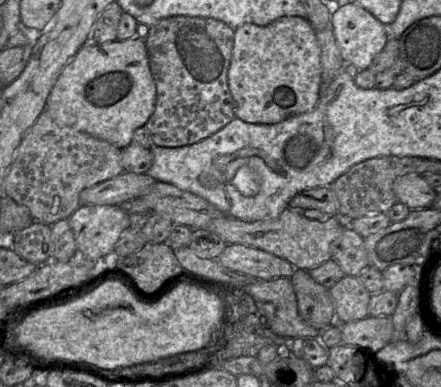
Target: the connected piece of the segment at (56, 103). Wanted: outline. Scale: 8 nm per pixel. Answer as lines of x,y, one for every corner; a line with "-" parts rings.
143,35
98,44
83,44
64,66
46,101
45,111
59,126
71,127
124,149
131,142
133,132
144,126
155,109
156,86
152,77
148,52

